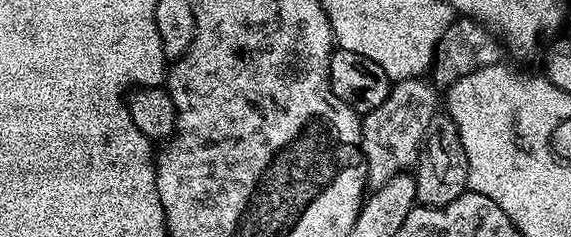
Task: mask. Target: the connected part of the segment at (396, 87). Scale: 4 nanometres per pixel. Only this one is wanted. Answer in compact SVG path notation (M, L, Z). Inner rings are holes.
M406 78L403 82L395 82L389 96L377 104L377 108L366 111L362 115L363 124L363 161L367 167L367 181L372 187L384 186L394 174L410 171L418 163L419 147L423 145L425 128L429 128L429 120L437 112L441 102L441 94L434 90L423 78Z

